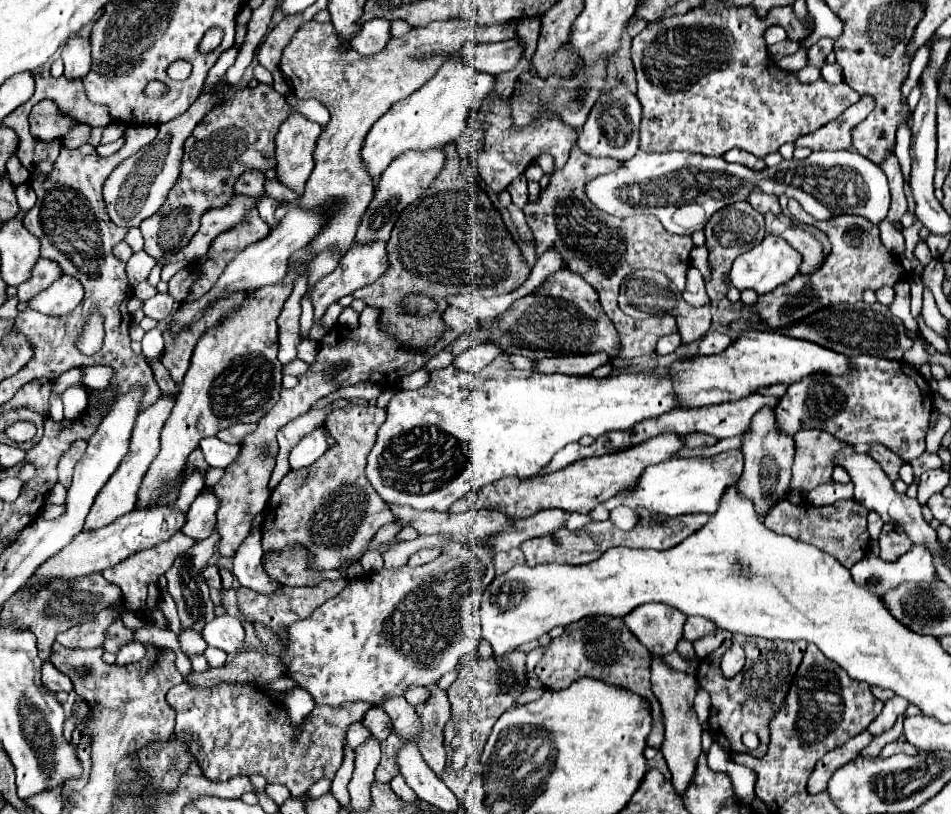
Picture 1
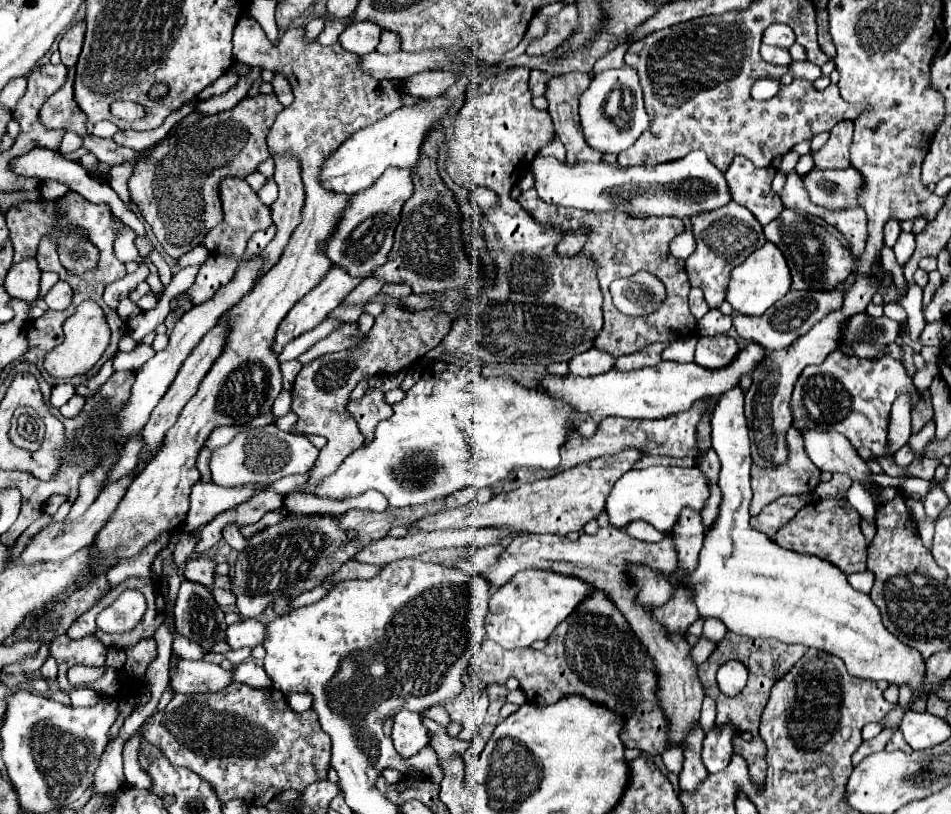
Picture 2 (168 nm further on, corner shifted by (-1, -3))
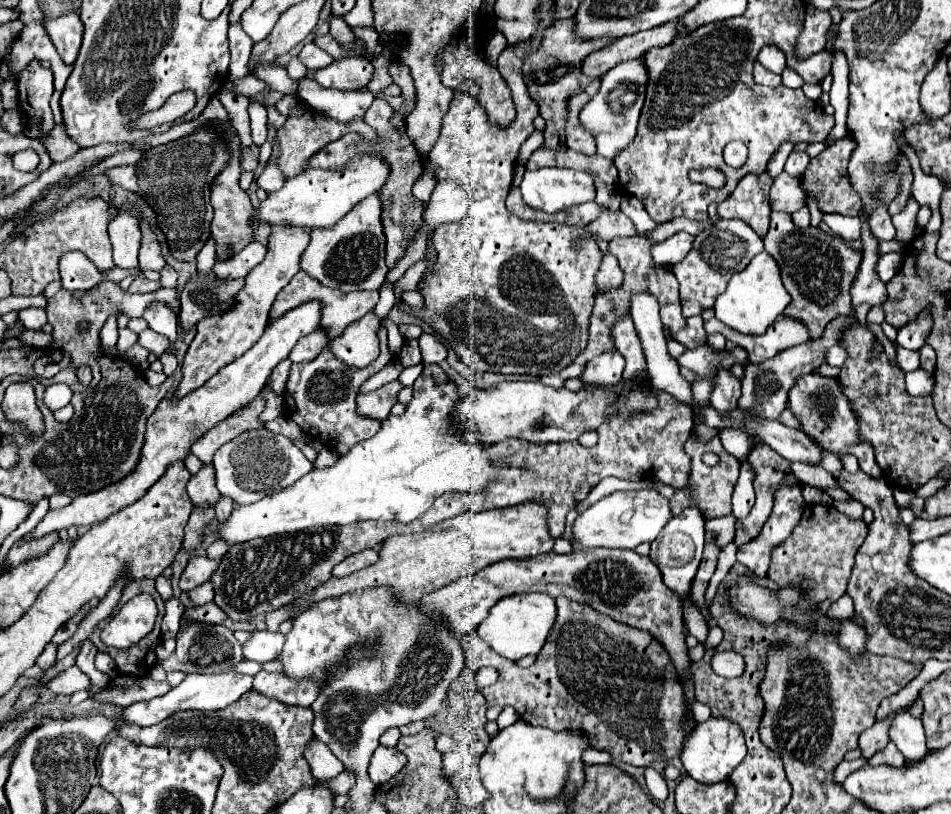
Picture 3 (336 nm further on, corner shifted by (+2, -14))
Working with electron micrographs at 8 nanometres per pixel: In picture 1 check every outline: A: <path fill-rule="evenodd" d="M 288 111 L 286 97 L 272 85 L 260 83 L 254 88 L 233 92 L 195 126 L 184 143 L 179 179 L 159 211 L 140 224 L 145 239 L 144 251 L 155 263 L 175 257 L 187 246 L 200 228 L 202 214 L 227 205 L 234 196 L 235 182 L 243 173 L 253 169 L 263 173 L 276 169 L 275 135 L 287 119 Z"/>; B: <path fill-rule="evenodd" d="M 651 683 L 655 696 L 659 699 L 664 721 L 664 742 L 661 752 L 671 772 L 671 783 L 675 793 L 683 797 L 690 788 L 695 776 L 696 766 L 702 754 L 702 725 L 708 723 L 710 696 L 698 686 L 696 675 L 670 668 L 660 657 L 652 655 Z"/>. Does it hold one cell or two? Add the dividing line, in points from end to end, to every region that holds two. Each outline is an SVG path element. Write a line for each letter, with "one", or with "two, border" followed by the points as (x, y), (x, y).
A: one
B: two, border (699, 687), (693, 699), (693, 710), (696, 718), (702, 724)

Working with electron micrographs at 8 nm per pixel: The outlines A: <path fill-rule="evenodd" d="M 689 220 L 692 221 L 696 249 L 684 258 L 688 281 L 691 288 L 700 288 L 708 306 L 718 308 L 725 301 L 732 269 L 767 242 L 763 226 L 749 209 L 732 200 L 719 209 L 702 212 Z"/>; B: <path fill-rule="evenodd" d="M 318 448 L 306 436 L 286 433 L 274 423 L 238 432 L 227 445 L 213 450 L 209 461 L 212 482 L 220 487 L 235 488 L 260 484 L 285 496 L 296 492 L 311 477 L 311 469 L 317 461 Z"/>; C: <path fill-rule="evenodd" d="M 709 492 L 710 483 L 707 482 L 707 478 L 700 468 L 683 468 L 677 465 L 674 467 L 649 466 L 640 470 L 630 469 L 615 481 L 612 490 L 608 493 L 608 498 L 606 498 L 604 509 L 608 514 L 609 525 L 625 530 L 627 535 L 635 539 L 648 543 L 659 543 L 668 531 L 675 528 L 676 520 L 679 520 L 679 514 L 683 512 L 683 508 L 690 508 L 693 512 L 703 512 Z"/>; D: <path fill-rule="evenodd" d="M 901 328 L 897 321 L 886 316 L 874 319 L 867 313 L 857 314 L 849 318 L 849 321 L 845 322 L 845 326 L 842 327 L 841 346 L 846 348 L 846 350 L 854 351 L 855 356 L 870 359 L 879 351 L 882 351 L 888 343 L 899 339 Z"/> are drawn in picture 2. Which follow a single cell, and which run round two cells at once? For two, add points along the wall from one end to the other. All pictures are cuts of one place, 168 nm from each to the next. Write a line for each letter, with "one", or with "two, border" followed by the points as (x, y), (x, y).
A: one
B: two, border (310, 471), (287, 474), (264, 487)
C: two, border (625, 529), (634, 520), (644, 520), (664, 534)
D: one

